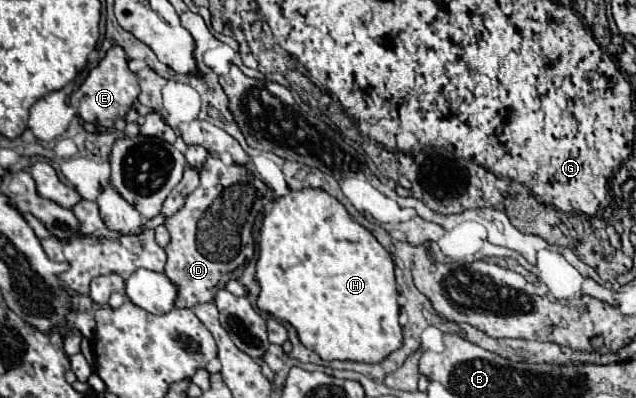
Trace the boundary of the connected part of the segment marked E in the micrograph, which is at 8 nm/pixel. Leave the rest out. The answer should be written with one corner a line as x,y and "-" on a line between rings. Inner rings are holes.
112,47
106,53
106,57
98,63
98,67
94,67
88,73
84,83
70,95
70,105
78,111
78,115
84,121
98,123
102,127
112,129
116,119
126,117
126,113
130,111
130,107
136,101
138,93
140,93
140,87
138,87
136,75
128,69
128,61
126,61
124,51
120,47

